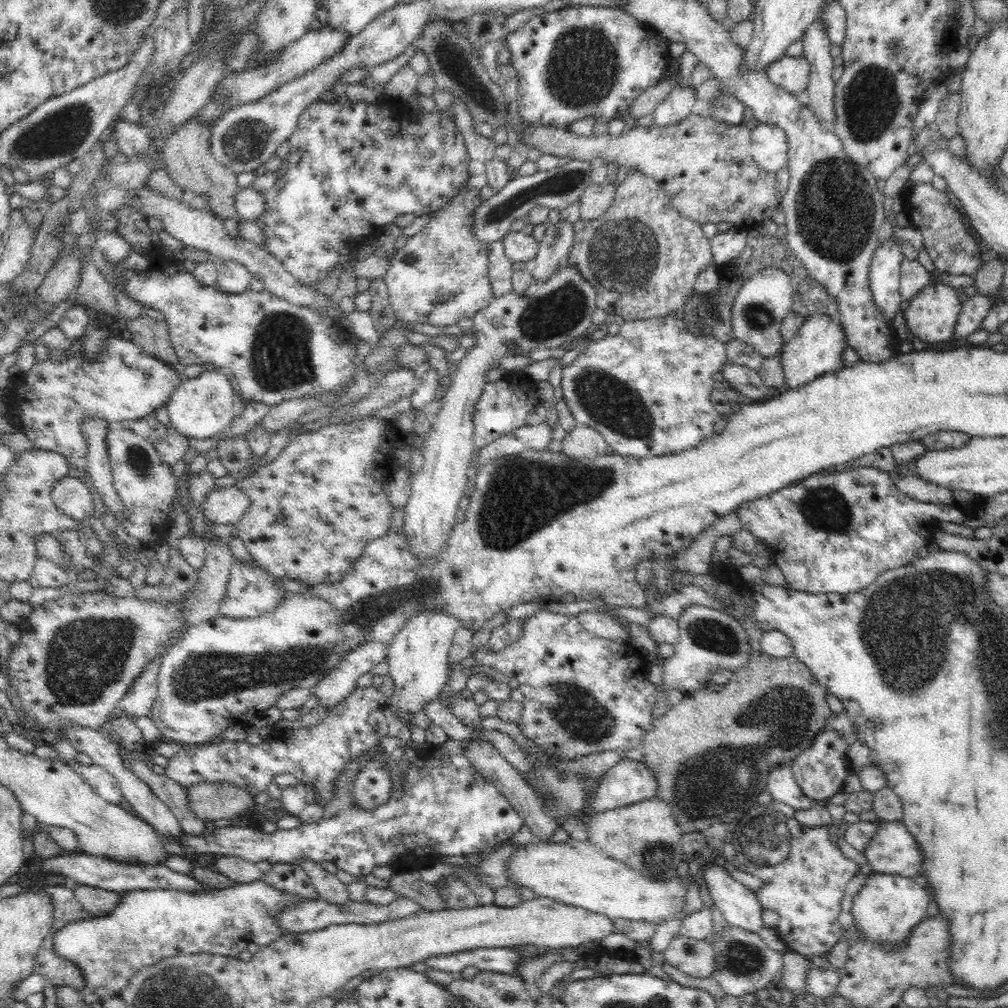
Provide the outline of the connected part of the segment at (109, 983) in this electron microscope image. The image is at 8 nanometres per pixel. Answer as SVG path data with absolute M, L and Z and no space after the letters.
M263 879L197 893L164 889L131 890L120 897L118 904L108 914L92 916L85 921L70 922L55 931L54 949L60 957L80 966L86 981L80 992L85 1003L91 1006L98 1000L120 996L136 972L153 966L164 958L198 953L238 957L241 951L252 946L252 943L262 948L275 942L283 932L282 927L274 921L274 914L278 910L284 910L284 906L294 906L303 901L286 891L278 891Z

